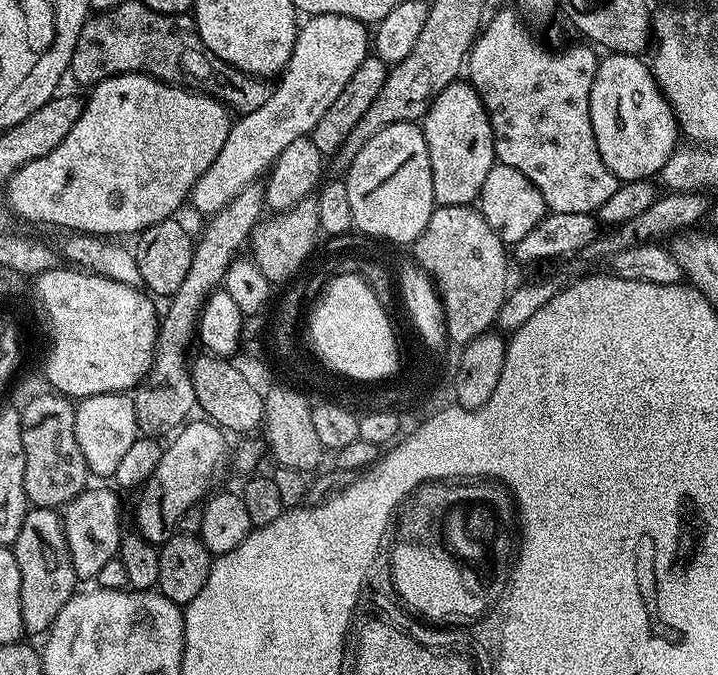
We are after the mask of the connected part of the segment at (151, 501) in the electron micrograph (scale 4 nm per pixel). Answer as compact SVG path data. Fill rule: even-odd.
M207 418L199 419L185 423L171 437L173 440L161 451L154 474L139 493L141 496L136 504L136 524L140 527L141 534L153 546L165 544L170 537L177 535L182 514L186 514L190 506L200 504L209 495L208 487L223 474L224 467L226 469L229 467L230 444L228 448L227 440L229 437L219 424L214 424Z

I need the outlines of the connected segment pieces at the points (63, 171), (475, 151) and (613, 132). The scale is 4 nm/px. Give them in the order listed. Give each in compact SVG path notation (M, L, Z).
M143 72L118 74L100 80L91 85L89 92L92 93L86 96L82 114L78 118L78 122L74 122L70 134L66 134L66 138L62 138L62 142L58 142L58 146L54 146L54 150L50 150L50 154L46 154L42 158L34 158L34 162L22 166L7 180L8 197L6 197L6 203L11 215L13 217L21 216L24 220L33 220L36 224L53 224L56 228L68 228L64 230L85 232L88 236L103 236L105 238L124 238L120 236L128 236L131 232L139 234L158 222L175 217L176 211L189 199L191 190L198 182L198 178L202 174L206 174L210 162L214 162L214 158L218 158L218 154L222 150L222 142L226 142L226 138L232 129L233 113L221 100L215 100L213 96L208 96L204 92L197 92L191 88L167 84L154 79L153 76L146 76Z
M457 82L446 86L430 106L422 121L426 146L430 150L430 170L437 205L472 206L479 201L482 182L497 163L488 112L472 85Z
M613 52L605 57L597 63L594 86L590 86L590 126L594 126L598 154L617 181L655 177L678 147L676 115L640 56Z

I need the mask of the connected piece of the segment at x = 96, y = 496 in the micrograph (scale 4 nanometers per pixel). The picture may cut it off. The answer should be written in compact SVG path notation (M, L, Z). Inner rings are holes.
M89 486L69 504L63 505L64 533L74 562L76 579L80 582L95 581L98 570L106 562L117 559L120 548L120 500L108 488Z

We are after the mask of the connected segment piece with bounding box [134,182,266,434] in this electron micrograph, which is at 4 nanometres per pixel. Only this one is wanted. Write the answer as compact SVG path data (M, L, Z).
M257 182L246 186L222 211L207 221L192 250L190 270L186 270L186 282L167 301L168 313L160 320L160 335L156 339L156 357L152 359L152 369L148 371L144 392L137 391L134 399L138 426L141 433L160 434L179 429L193 415L197 407L188 347L197 339L196 327L200 321L200 311L211 292L217 291L224 283L226 270L237 259L240 247L249 243L252 231L265 215L264 184Z

